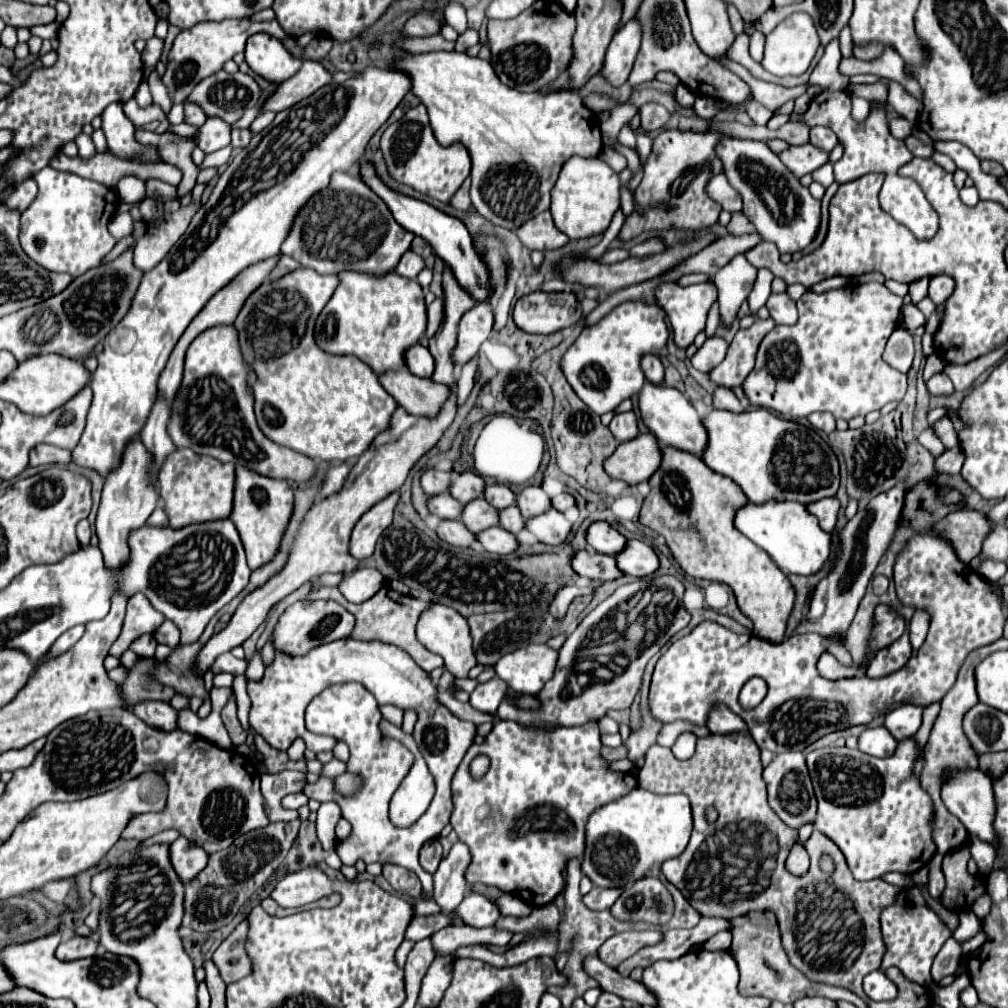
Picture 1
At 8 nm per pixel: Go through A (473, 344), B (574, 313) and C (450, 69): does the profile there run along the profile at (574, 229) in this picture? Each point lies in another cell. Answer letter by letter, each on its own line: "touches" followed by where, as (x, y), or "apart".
A: apart
B: apart
C: touches (560, 171)

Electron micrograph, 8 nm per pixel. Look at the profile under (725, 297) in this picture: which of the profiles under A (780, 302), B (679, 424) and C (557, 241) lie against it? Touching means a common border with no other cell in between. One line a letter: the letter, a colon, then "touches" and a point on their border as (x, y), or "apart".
A: apart
B: apart
C: apart

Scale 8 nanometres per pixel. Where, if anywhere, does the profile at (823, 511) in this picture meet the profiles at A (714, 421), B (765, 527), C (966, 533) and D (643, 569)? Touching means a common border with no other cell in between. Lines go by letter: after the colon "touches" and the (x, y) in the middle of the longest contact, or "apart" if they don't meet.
A: touches (818, 499)
B: touches (816, 520)
C: apart
D: apart

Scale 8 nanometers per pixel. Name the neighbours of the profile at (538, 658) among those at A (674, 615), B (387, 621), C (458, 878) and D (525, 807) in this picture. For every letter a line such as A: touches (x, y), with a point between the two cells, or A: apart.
A: touches (553, 674)
B: apart
C: apart
D: apart

